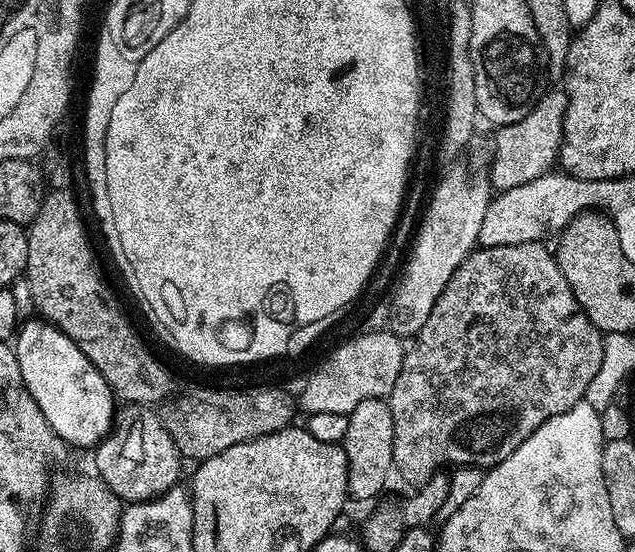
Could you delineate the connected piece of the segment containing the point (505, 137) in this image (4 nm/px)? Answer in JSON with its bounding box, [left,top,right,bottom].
[488,90,568,191]

